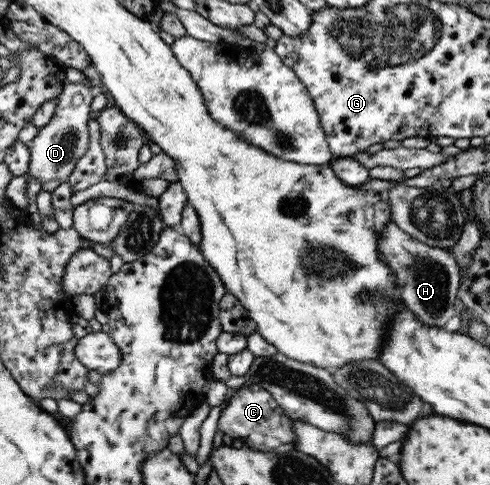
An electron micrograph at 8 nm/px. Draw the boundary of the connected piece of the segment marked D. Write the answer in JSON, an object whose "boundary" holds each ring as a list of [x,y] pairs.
{"boundary":[[[66,83],[57,98],[54,116],[44,128],[29,143],[31,150],[30,170],[27,176],[37,178],[41,183],[50,180],[66,181],[67,176],[75,167],[76,161],[88,148],[87,123],[93,120],[89,104],[96,90],[91,89],[91,84]]]}

